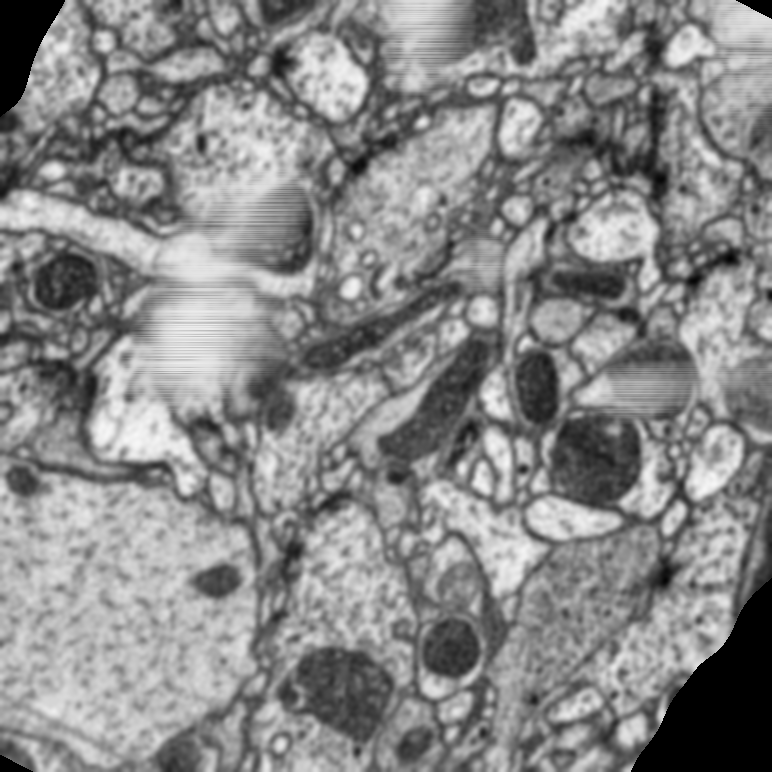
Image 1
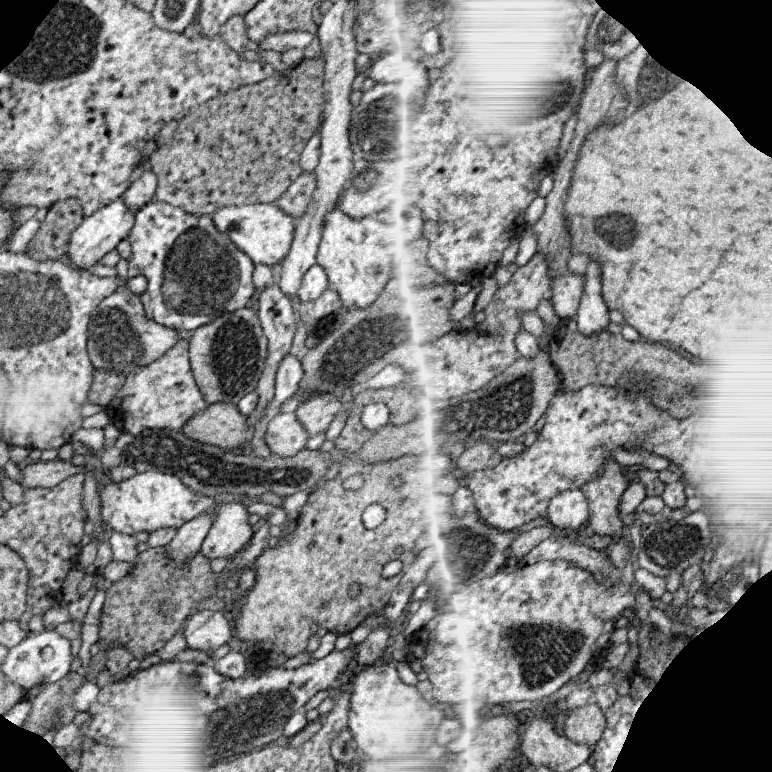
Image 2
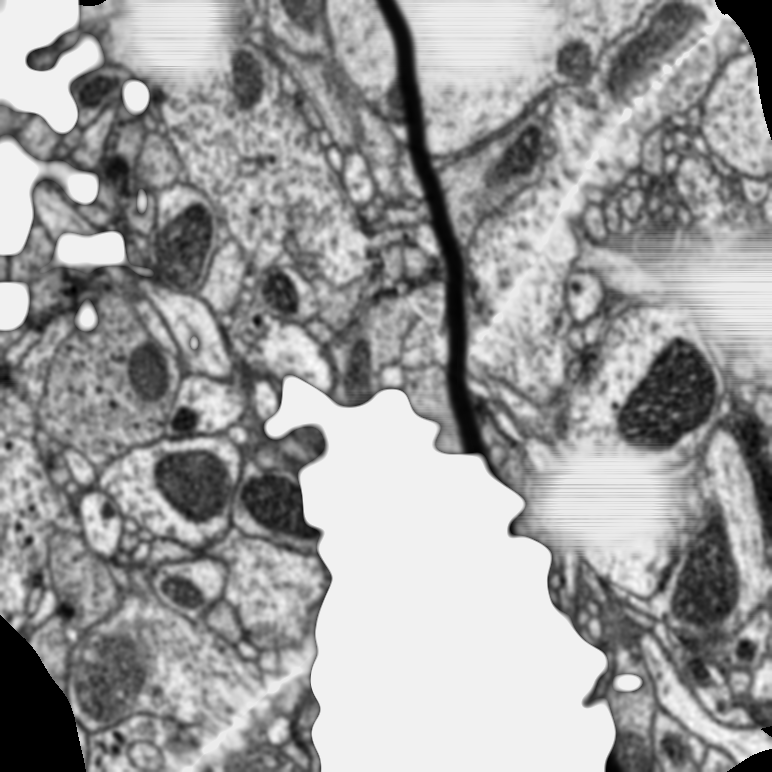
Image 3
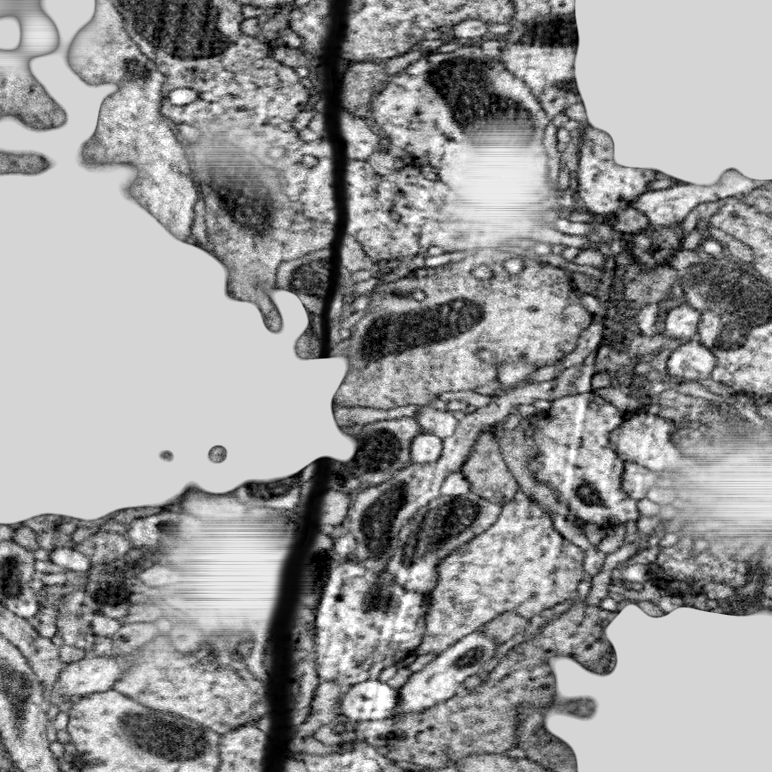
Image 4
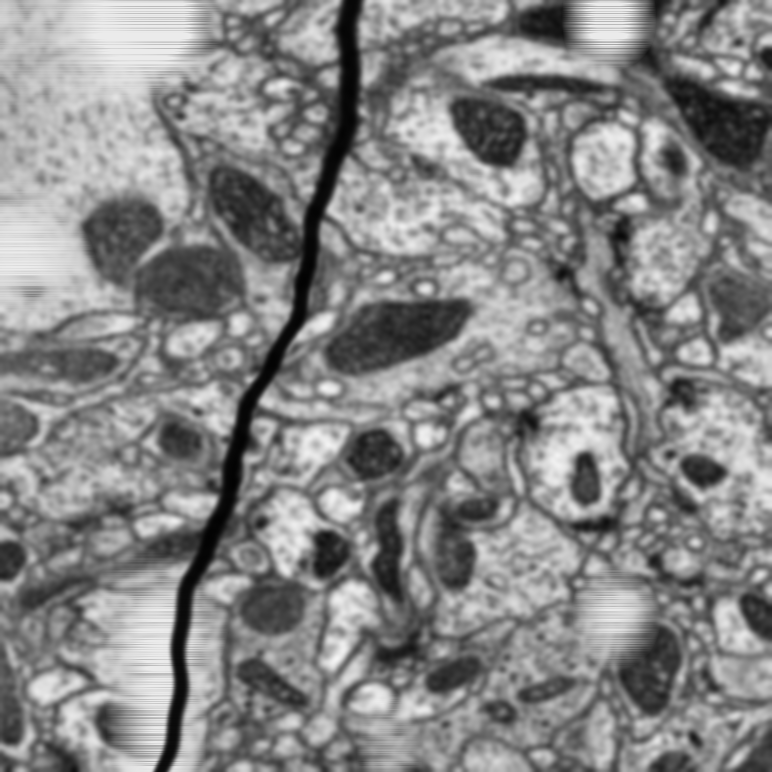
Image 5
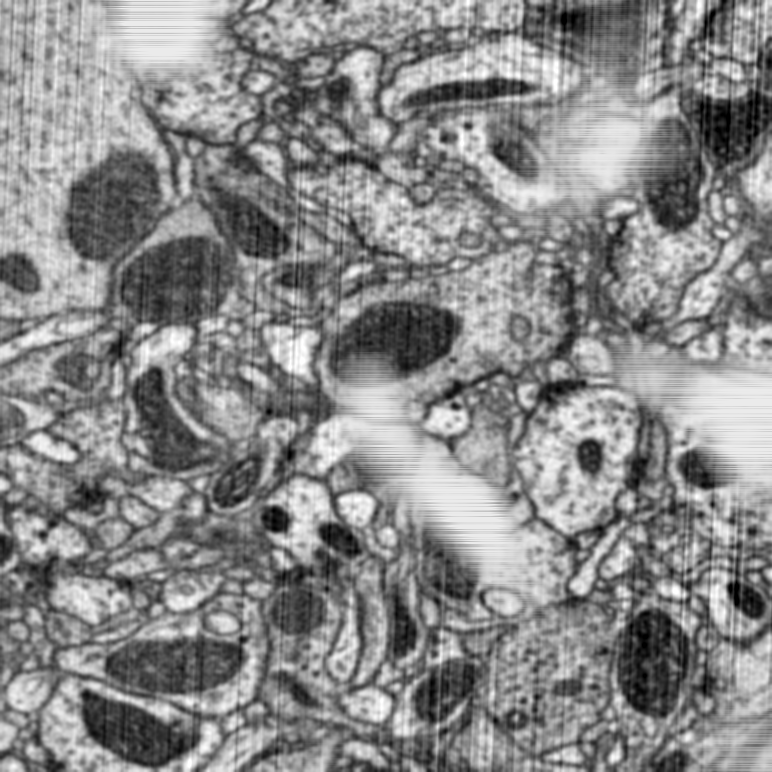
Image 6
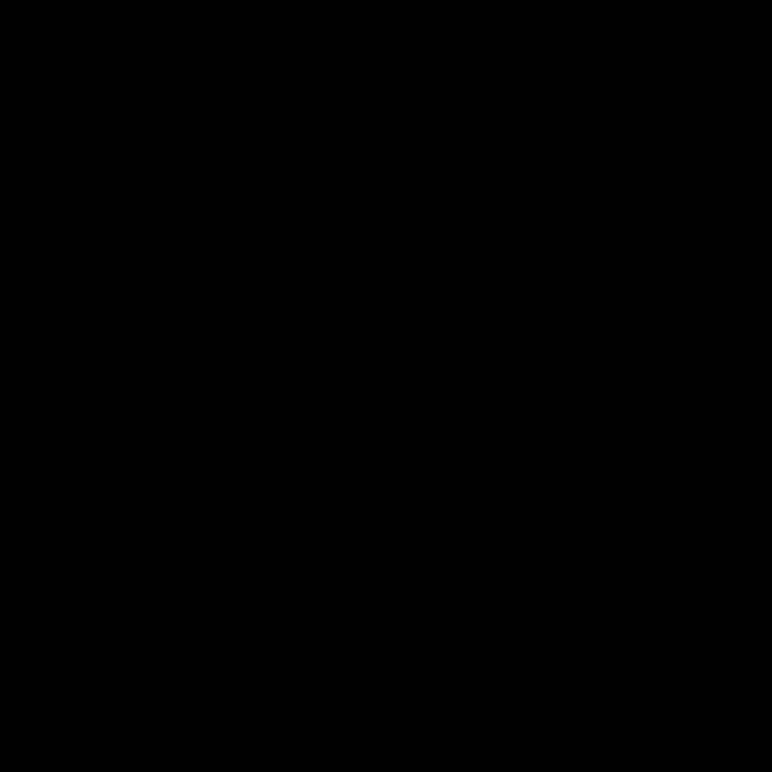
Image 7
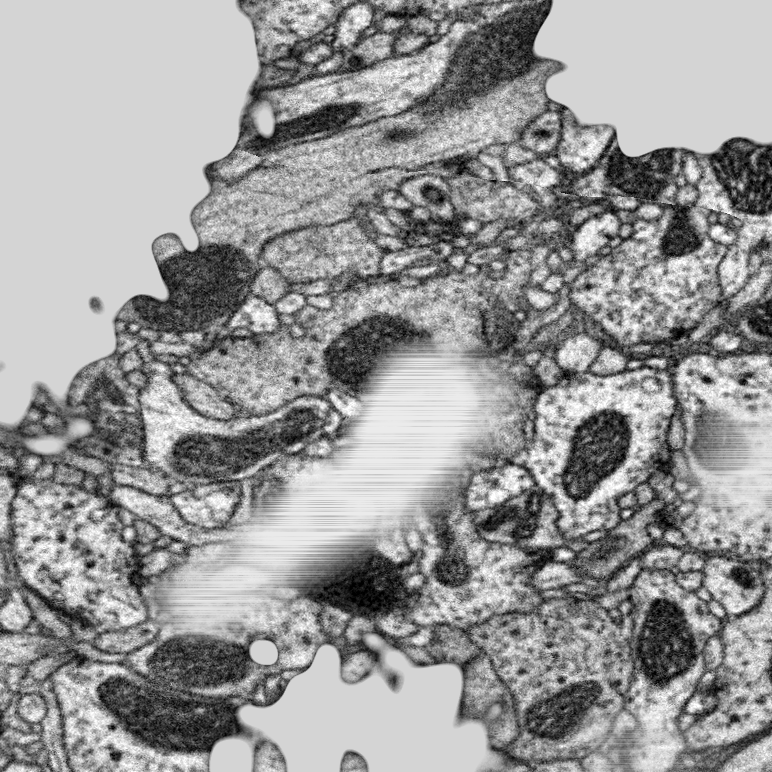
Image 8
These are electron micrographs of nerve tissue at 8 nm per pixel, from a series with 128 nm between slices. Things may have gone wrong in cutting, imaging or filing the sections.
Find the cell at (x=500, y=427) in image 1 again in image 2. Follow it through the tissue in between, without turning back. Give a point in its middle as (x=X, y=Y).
(x=333, y=170)

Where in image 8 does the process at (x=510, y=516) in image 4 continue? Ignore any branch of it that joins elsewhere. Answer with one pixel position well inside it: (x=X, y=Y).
(x=469, y=580)

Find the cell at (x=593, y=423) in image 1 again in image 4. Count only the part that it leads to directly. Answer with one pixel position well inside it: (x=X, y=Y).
(x=369, y=623)

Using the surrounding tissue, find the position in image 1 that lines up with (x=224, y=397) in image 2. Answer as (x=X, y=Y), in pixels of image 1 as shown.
(x=544, y=349)

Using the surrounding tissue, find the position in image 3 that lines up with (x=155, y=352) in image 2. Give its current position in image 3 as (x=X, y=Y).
(x=235, y=568)

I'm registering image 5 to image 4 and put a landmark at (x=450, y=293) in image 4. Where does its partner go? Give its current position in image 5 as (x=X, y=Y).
(x=458, y=291)

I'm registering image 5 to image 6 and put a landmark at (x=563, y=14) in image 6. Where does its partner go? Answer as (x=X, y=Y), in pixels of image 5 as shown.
(x=549, y=10)

